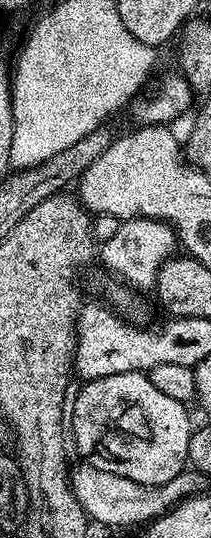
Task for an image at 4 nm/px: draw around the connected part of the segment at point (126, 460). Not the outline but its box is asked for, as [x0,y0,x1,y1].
[70,372,194,485]

